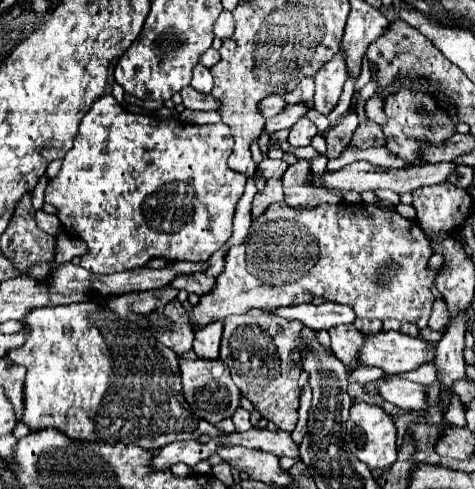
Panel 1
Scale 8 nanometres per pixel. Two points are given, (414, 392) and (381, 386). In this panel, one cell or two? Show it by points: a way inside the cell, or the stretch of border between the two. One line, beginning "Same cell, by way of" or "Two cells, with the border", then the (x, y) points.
Same cell, by way of (399, 399)

